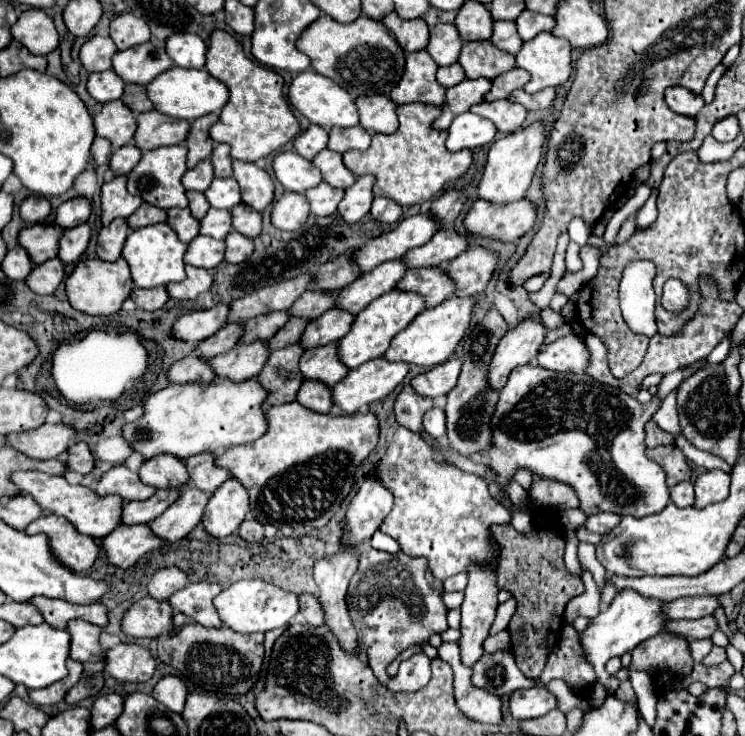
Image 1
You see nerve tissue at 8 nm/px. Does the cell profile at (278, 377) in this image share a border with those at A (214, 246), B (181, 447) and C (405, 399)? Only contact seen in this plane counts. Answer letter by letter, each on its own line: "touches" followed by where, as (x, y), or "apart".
A: apart
B: touches (264, 391)
C: apart

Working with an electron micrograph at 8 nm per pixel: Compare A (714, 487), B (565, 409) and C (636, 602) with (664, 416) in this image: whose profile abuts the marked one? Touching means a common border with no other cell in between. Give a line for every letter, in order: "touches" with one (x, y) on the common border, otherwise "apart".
A: apart
B: touches (654, 412)
C: apart

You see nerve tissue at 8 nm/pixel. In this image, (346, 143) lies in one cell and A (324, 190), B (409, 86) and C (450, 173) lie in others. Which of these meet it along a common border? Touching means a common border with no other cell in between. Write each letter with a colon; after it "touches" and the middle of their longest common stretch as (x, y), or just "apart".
A: apart
B: apart
C: touches (360, 150)

